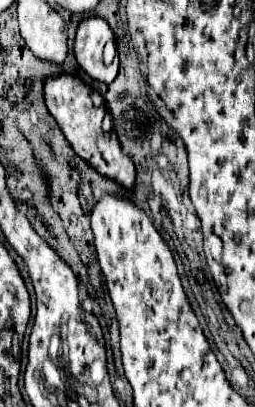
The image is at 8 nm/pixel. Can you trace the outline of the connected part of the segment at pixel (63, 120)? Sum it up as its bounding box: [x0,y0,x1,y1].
[43,74,135,190]

